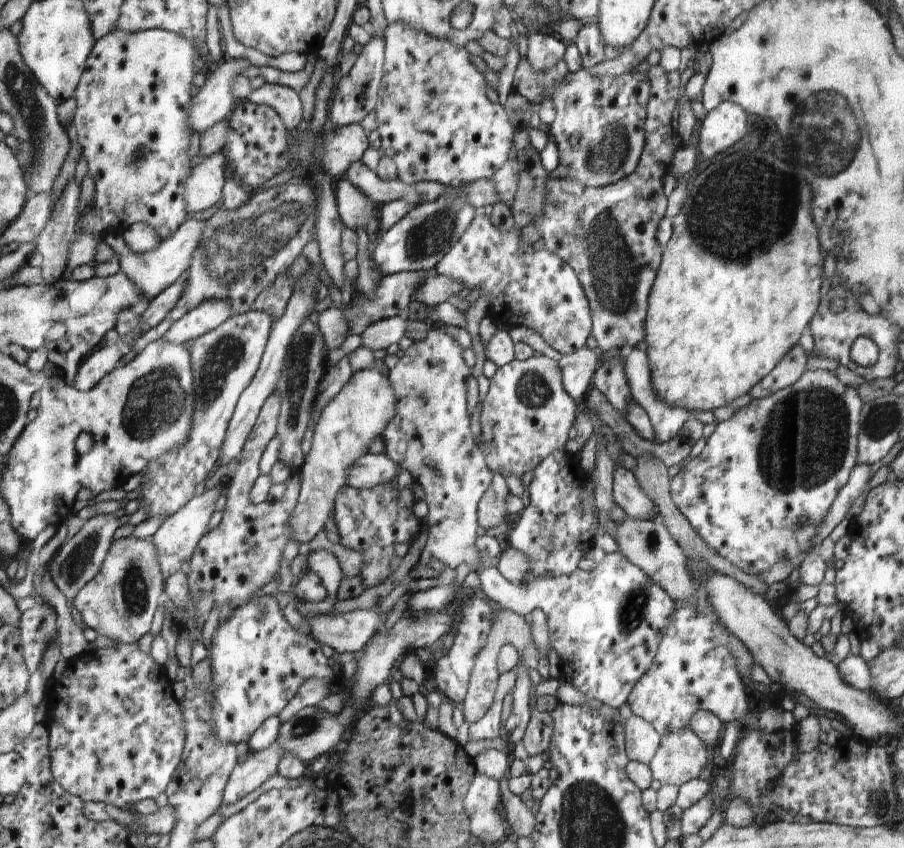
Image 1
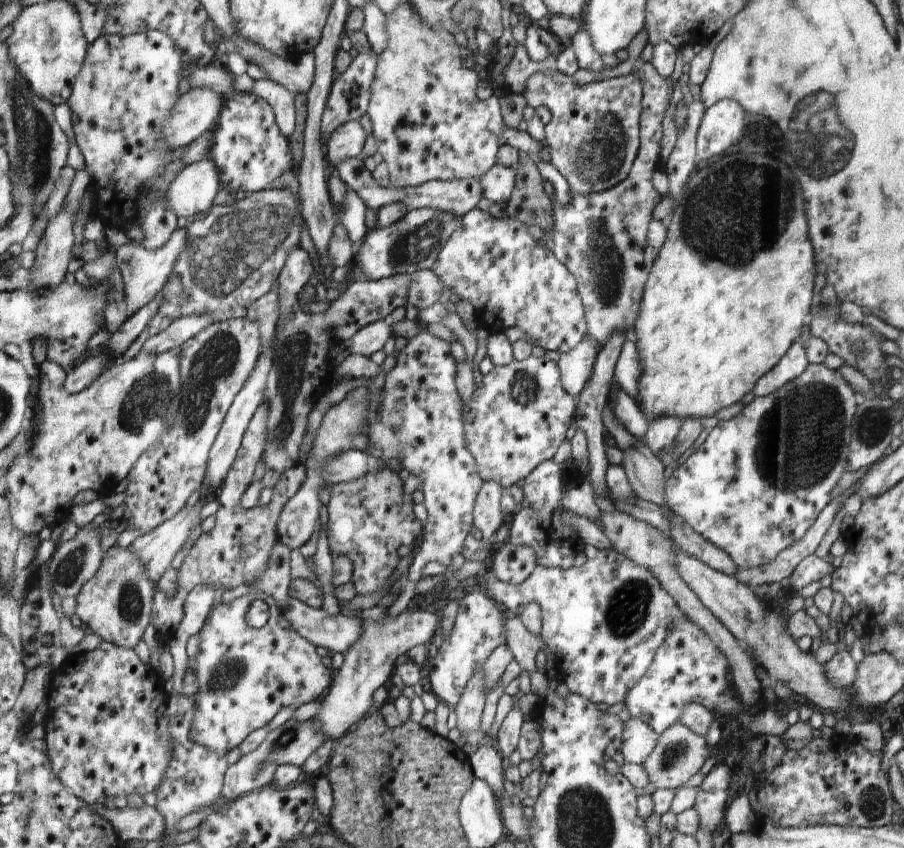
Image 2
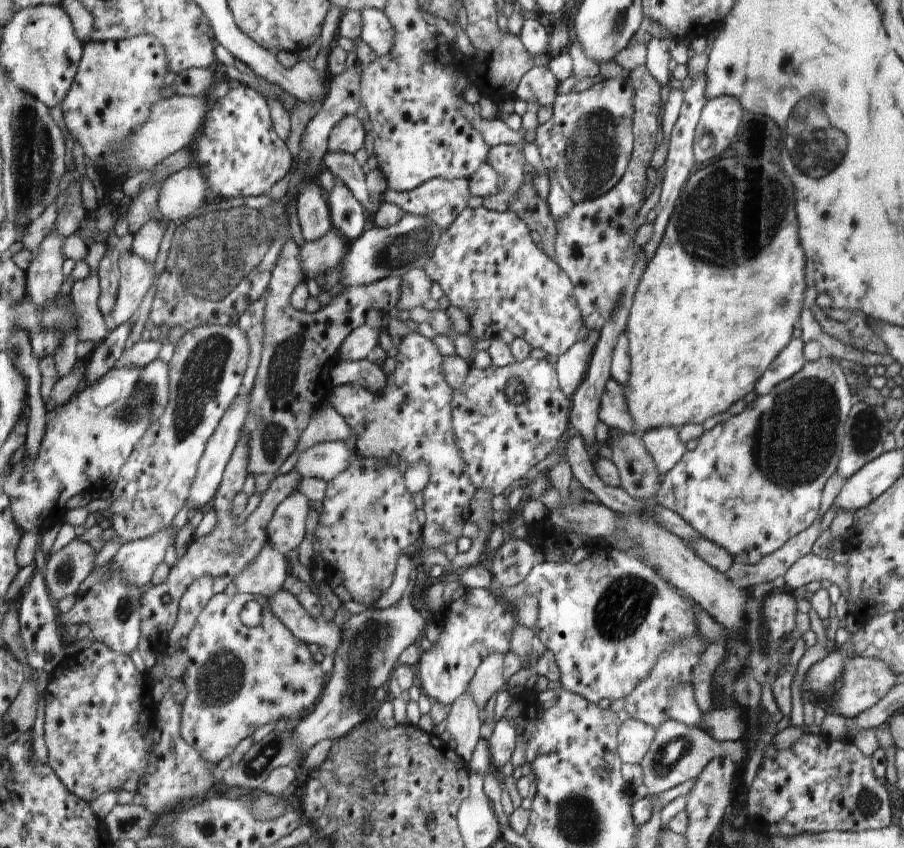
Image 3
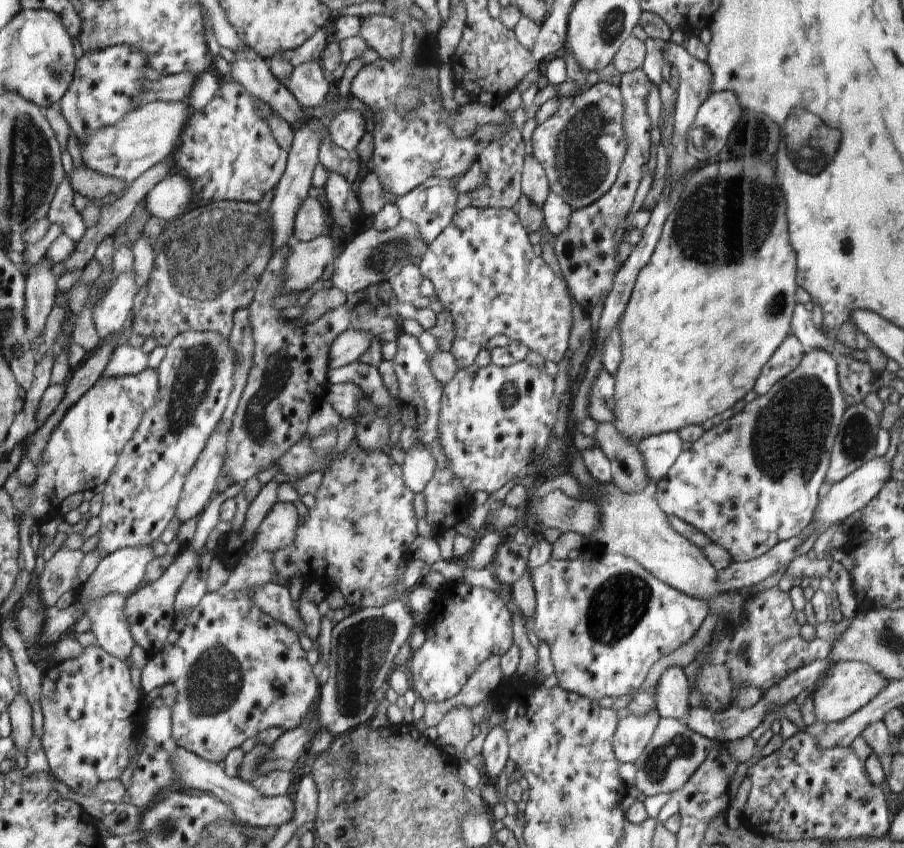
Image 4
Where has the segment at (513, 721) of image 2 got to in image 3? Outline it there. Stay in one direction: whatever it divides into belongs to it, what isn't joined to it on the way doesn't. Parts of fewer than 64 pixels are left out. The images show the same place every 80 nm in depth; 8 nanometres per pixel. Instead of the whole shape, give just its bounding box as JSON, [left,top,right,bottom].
[487,718,518,771]

